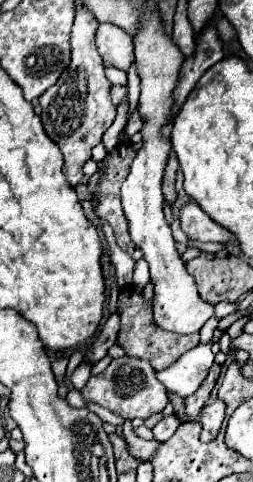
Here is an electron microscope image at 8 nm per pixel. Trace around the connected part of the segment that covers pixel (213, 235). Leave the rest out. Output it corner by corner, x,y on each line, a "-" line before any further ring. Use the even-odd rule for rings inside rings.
188,202
180,208
180,228
190,240
200,242
226,242
232,234
216,224
196,202

